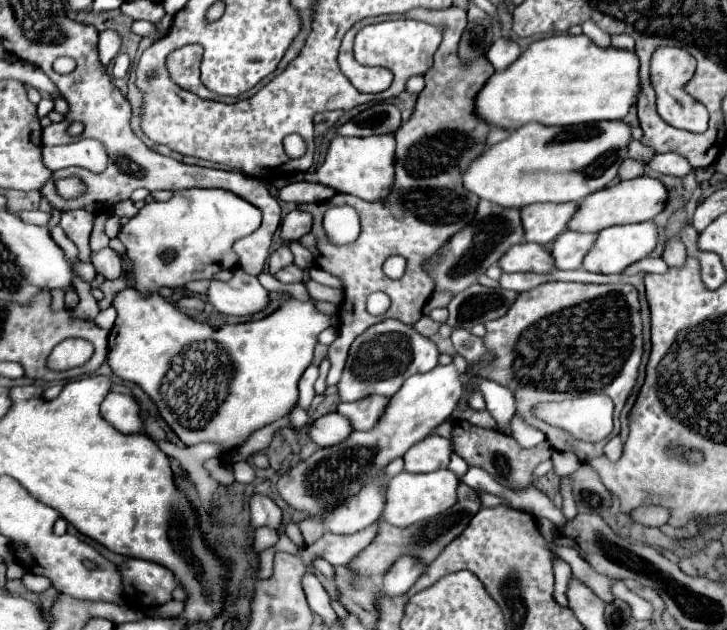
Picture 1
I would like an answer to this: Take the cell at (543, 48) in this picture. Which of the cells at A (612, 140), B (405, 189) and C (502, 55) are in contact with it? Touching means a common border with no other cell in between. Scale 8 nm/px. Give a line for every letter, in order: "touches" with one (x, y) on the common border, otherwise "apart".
A: touches (565, 125)
B: touches (474, 99)
C: touches (512, 61)

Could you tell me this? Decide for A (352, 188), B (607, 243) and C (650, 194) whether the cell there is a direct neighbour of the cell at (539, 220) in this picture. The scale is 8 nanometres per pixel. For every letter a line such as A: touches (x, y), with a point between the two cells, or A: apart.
A: apart
B: apart
C: touches (572, 215)

